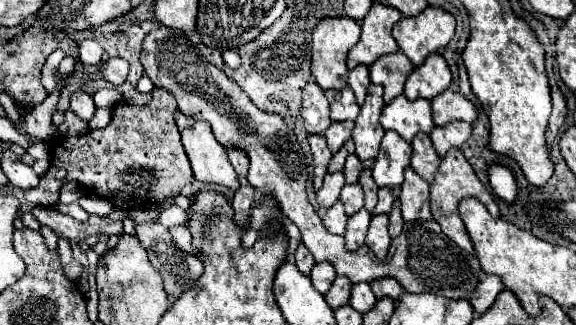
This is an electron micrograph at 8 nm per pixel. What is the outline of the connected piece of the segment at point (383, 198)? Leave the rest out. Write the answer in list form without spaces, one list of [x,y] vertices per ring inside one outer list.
[[[394,186],[394,188],[380,188],[378,190],[378,204],[374,208],[372,214],[388,214],[392,210],[392,204],[398,200],[400,196],[400,186]]]

